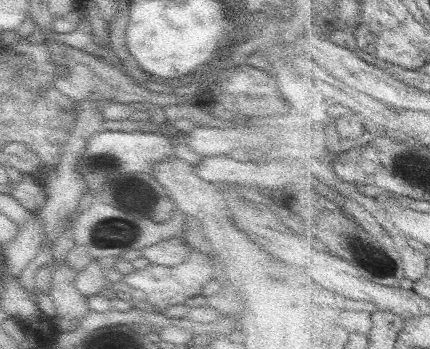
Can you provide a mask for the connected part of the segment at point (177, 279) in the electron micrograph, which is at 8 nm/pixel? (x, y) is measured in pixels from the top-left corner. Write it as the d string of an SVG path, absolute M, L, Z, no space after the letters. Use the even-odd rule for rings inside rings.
M190 246L188 258L184 262L180 262L176 266L162 266L162 265L146 265L142 269L133 269L131 273L123 275L118 278L124 278L124 282L130 288L142 290L144 292L144 300L154 306L154 313L162 314L164 308L172 306L172 304L182 304L188 298L200 294L202 286L212 278L212 266L210 266L210 258L206 254L202 254L198 248Z

